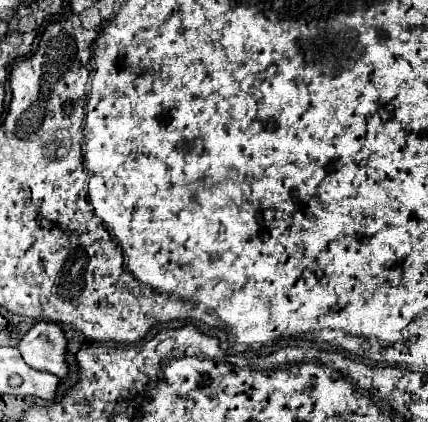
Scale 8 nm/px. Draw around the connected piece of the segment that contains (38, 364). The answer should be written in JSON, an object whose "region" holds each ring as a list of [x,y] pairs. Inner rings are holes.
{"region":[[[38,322],[32,326],[18,344],[22,358],[36,370],[50,372],[58,378],[68,374],[68,366],[64,360],[66,338],[60,326],[52,322]]]}

